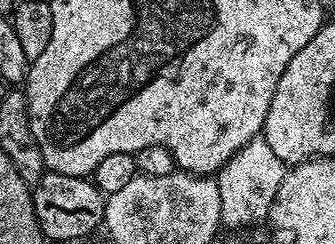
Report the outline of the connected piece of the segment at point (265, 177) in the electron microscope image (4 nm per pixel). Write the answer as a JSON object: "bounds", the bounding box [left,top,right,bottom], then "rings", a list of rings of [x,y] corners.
{"bounds":[214,137,286,228],"rings":[[[257,137],[246,145],[242,145],[242,149],[235,151],[230,157],[230,161],[226,161],[226,165],[220,168],[214,179],[217,183],[218,194],[221,197],[221,224],[225,228],[227,226],[252,227],[255,223],[263,224],[268,218],[272,202],[282,185],[285,174],[286,164],[275,155],[274,149],[270,149],[270,145],[263,137]]]}

